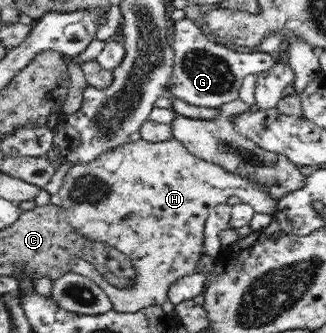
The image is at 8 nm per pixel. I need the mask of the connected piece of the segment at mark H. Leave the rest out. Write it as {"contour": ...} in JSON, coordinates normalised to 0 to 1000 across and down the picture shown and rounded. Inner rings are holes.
{"contour":[[[436,414],[414,426],[393,423],[252,495],[215,498],[181,583],[187,616],[206,637],[206,661],[233,700],[252,706],[227,718],[221,760],[233,772],[264,772],[264,784],[215,784],[218,814],[264,829],[304,856],[337,895],[347,931],[362,940],[417,940],[448,919],[494,919],[515,898],[521,856],[555,832],[595,820],[607,778],[626,763],[629,664],[663,616],[693,613],[706,592],[727,592],[742,610],[770,616],[785,640],[834,646],[847,628],[847,610],[822,592],[816,571],[764,550],[742,529],[718,526],[718,517],[696,517],[669,502],[669,492],[589,465],[540,414],[485,429]],[[294,754],[337,760],[337,772],[301,772]],[[328,787],[337,790],[337,808],[307,808],[307,790]],[[411,808],[423,826],[405,868],[344,862],[387,856],[387,844],[411,832]]]}

